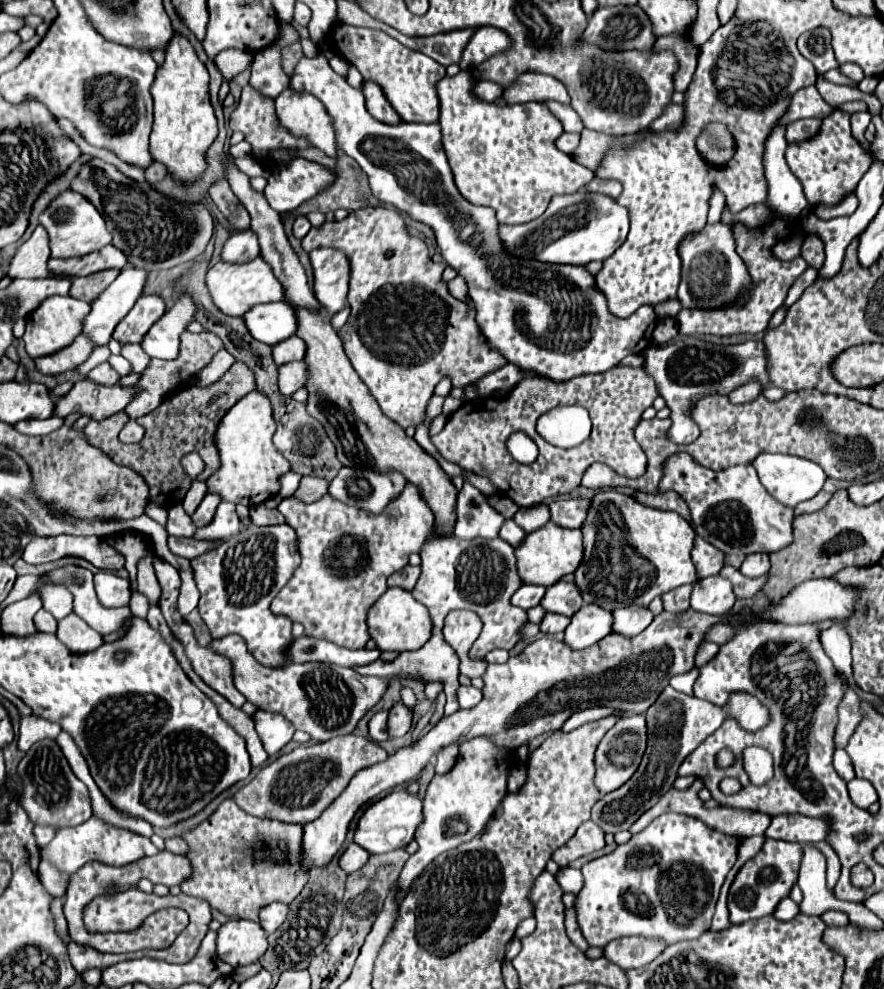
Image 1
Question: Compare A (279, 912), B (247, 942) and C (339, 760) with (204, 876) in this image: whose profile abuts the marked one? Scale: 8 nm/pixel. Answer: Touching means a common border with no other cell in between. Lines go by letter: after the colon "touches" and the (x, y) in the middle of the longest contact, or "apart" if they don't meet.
A: touches (271, 903)
B: touches (244, 918)
C: touches (263, 818)

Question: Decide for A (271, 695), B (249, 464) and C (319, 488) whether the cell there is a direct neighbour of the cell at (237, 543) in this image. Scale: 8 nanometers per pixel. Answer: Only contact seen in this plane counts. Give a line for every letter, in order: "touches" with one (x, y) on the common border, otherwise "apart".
A: touches (249, 651)
B: apart
C: apart

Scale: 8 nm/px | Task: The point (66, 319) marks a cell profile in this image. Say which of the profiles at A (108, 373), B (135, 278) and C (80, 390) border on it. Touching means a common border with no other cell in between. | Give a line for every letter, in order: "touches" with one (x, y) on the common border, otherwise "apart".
A: apart
B: touches (85, 317)
C: apart

